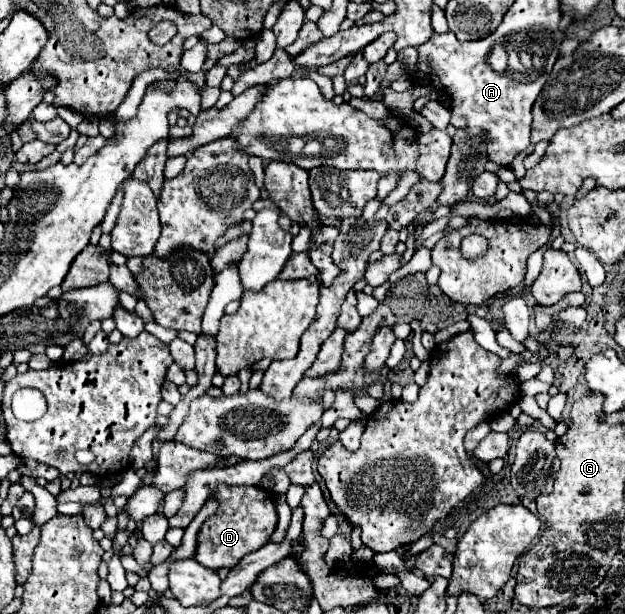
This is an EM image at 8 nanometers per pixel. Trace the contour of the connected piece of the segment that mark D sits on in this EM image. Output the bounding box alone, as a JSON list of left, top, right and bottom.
[197,486,277,570]

